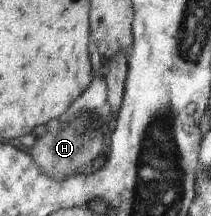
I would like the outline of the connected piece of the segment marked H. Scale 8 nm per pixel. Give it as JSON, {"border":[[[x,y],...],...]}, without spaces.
{"border":[[[93,76],[89,88],[57,118],[49,120],[45,124],[46,130],[39,136],[39,138],[34,137],[31,133],[26,134],[19,138],[23,147],[31,147],[31,156],[33,157],[33,162],[35,162],[36,167],[45,172],[47,176],[51,176],[53,180],[67,180],[69,176],[75,176],[79,172],[87,173],[90,171],[90,164],[95,160],[101,150],[103,150],[103,126],[107,123],[109,119],[109,109],[107,107],[107,86],[103,76]]]}

